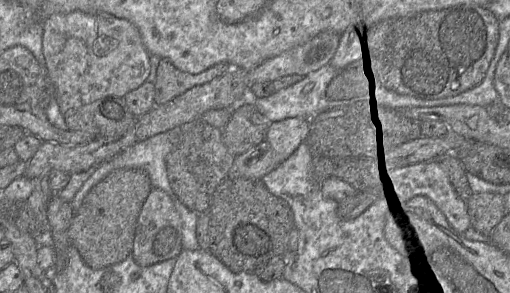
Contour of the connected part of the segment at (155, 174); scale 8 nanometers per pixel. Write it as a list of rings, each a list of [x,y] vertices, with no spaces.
[[[182,126],[175,127],[173,129],[167,130],[165,132],[156,134],[142,141],[139,141],[133,144],[132,146],[128,147],[127,149],[123,150],[112,159],[99,165],[96,171],[94,171],[88,177],[88,179],[83,183],[82,187],[76,193],[74,199],[72,200],[71,205],[72,205],[73,215],[80,208],[84,198],[90,192],[90,190],[101,180],[107,177],[111,172],[118,169],[144,170],[149,176],[152,188],[160,189],[164,191],[166,194],[168,194],[170,198],[177,199],[173,190],[170,188],[171,184],[168,180],[168,175],[167,175],[166,158],[181,139],[181,131],[182,131],[181,127]]]

